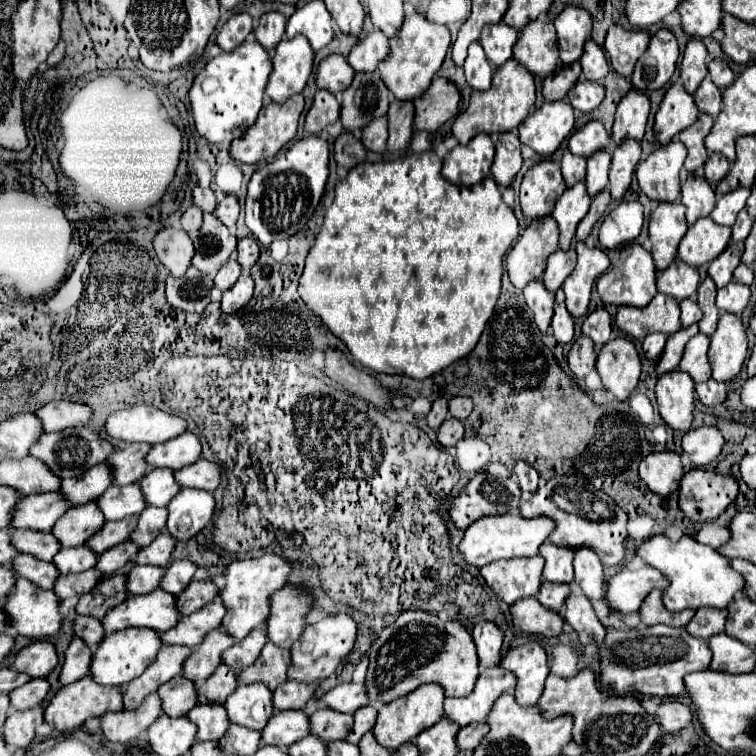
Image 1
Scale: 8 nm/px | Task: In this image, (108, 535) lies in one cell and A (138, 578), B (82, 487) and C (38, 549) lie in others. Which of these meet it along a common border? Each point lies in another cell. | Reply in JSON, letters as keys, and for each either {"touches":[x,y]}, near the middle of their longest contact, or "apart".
{"A":"apart","B":"apart","C":"apart"}

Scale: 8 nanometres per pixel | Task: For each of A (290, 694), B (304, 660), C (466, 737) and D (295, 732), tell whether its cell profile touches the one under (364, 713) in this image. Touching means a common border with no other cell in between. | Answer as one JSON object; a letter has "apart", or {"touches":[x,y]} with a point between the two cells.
{"A":"apart","B":"apart","C":"apart","D":"apart"}

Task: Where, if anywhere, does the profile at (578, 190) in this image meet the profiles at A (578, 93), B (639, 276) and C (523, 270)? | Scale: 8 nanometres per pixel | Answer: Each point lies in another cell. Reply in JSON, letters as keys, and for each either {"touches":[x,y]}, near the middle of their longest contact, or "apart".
{"A":"apart","B":"apart","C":{"touches":[558,229]}}

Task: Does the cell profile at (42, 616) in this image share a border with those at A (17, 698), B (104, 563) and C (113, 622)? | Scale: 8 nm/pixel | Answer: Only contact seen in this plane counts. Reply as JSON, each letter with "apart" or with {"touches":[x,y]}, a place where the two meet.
{"A":"apart","B":"apart","C":"apart"}

